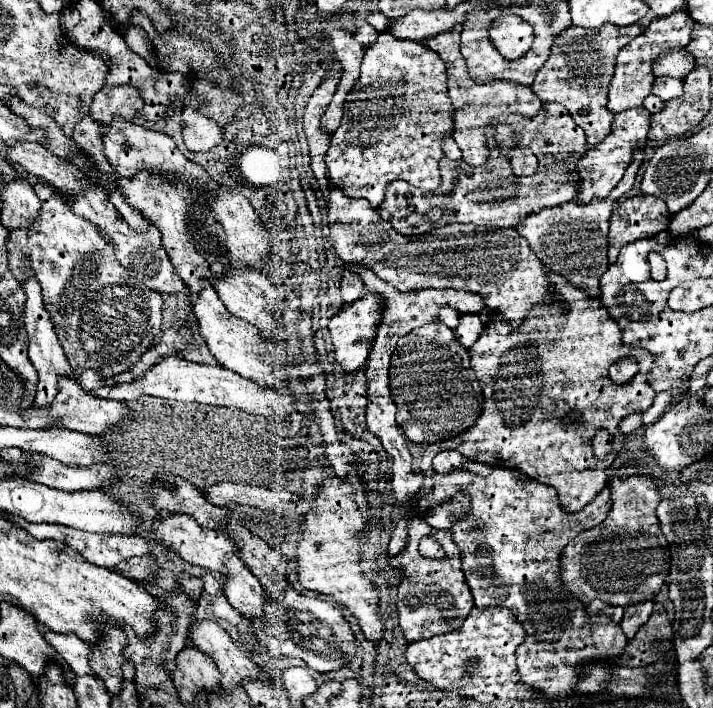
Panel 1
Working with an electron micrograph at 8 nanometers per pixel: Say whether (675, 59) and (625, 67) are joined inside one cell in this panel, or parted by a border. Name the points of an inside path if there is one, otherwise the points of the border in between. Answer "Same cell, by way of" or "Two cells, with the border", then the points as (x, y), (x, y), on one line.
Two cells, with the border (655, 78), (653, 66), (655, 59), (658, 58), (661, 52), (665, 50), (678, 50), (681, 48), (686, 48)

